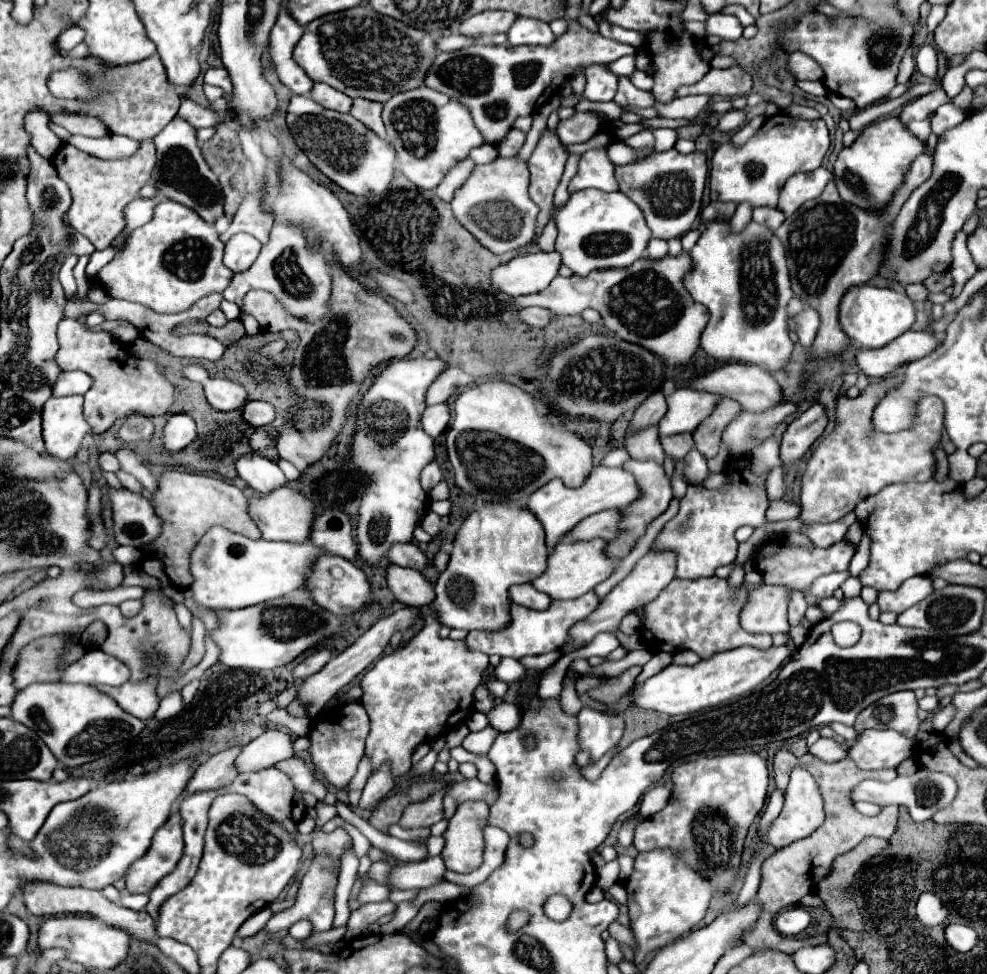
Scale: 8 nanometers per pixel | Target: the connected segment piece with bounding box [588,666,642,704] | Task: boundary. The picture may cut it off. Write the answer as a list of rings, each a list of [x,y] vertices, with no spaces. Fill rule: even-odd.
[[[632,666],[628,670],[624,670],[620,676],[616,678],[606,678],[598,688],[590,690],[590,698],[602,704],[616,704],[624,692],[628,692],[632,688],[632,684],[636,682],[636,676],[640,674],[640,666]]]

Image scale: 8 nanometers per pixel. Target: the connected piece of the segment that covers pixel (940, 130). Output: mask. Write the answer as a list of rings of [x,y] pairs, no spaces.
[[[952,103],[940,106],[931,118],[931,130],[936,136],[942,136],[950,128],[958,126],[966,118],[966,112]]]

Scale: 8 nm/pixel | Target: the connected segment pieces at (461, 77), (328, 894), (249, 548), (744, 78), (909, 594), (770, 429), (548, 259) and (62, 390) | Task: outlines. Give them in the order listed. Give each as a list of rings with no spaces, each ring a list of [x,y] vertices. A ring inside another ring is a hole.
[[[570,18],[568,20],[568,32],[558,36],[550,46],[472,44],[472,46],[460,48],[456,52],[440,52],[436,56],[436,60],[432,62],[428,76],[424,78],[424,86],[432,88],[436,92],[442,92],[454,100],[460,100],[460,104],[464,104],[472,112],[474,124],[482,132],[484,142],[486,144],[498,144],[508,134],[508,130],[512,128],[512,124],[518,116],[530,116],[530,114],[540,110],[540,106],[548,100],[548,98],[542,98],[548,88],[552,88],[550,92],[554,96],[562,88],[564,80],[568,80],[578,68],[584,70],[592,64],[608,64],[608,62],[614,62],[626,54],[636,54],[636,48],[632,48],[630,44],[622,44],[622,42],[604,38],[600,32],[590,32],[576,18]]]
[[[316,856],[310,870],[302,878],[296,904],[292,908],[288,908],[288,910],[272,914],[272,918],[266,922],[266,926],[262,930],[268,932],[268,934],[288,930],[300,918],[306,918],[306,920],[312,922],[312,934],[310,936],[330,930],[332,922],[334,922],[334,888],[336,888],[336,882],[338,882],[338,876],[330,870],[330,864],[332,864],[332,860],[328,856]]]
[[[214,526],[192,554],[192,560],[200,560],[200,604],[214,610],[236,610],[286,596],[306,584],[320,554],[324,554],[324,548],[312,542],[248,540],[246,536]]]
[[[732,66],[732,68],[726,68],[726,70],[712,68],[712,72],[708,72],[698,84],[680,88],[676,92],[676,96],[708,94],[708,96],[734,98],[734,96],[746,96],[746,94],[750,94],[752,86],[754,86],[752,76],[746,70],[742,70],[740,66]]]
[[[908,578],[898,590],[880,592],[878,606],[880,610],[906,610],[912,604],[924,600],[932,590],[930,578]]]
[[[784,402],[778,404],[770,410],[766,410],[764,414],[752,414],[748,410],[742,410],[736,420],[732,420],[726,430],[724,430],[724,444],[730,448],[732,454],[742,454],[748,444],[750,438],[756,438],[758,442],[764,442],[766,438],[770,438],[776,430],[776,426],[792,412],[796,412],[798,408],[792,402]]]
[[[536,252],[516,256],[508,264],[494,268],[492,284],[510,296],[536,294],[552,282],[562,260],[558,252]]]
[[[80,370],[62,372],[54,384],[54,396],[72,396],[72,394],[86,394],[92,386],[92,378]]]

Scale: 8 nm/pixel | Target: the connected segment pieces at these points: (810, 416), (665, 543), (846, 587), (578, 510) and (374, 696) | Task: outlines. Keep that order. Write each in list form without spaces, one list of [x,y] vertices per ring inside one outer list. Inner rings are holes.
[[[812,404],[804,414],[800,414],[784,432],[780,444],[780,458],[786,464],[800,460],[806,450],[820,438],[828,424],[828,414],[822,404]]]
[[[750,450],[744,456],[732,456],[730,464],[726,466],[728,484],[720,490],[706,490],[688,486],[686,496],[680,500],[678,514],[666,522],[662,532],[656,536],[652,550],[670,550],[676,554],[676,578],[698,580],[706,576],[714,576],[714,570],[720,566],[730,564],[736,558],[738,542],[734,532],[740,526],[762,526],[765,530],[765,540],[775,537],[782,532],[801,532],[821,548],[827,548],[843,539],[849,527],[857,522],[855,512],[852,511],[840,520],[828,524],[813,524],[802,526],[798,519],[768,522],[766,508],[766,476],[752,474],[750,466]]]
[[[848,578],[848,580],[842,584],[844,598],[856,598],[856,596],[860,596],[860,590],[862,590],[862,584],[860,584],[858,578]]]
[[[600,464],[600,466],[594,466],[588,480],[580,488],[568,488],[564,486],[562,480],[550,480],[524,502],[524,508],[528,508],[540,520],[546,532],[546,542],[550,548],[554,548],[580,520],[602,510],[626,508],[638,498],[640,498],[640,490],[630,472],[626,472],[624,468],[610,468]]]
[[[432,614],[426,616],[424,628],[402,648],[396,648],[392,654],[382,656],[362,678],[362,706],[370,716],[370,734],[366,738],[366,756],[372,760],[372,774],[384,764],[390,762],[392,776],[402,776],[410,770],[410,756],[414,748],[422,742],[440,736],[444,730],[454,728],[460,722],[460,714],[472,712],[474,690],[482,682],[482,674],[488,666],[488,656],[482,652],[470,652],[464,648],[464,642],[454,642],[450,638],[438,636],[440,624]]]

